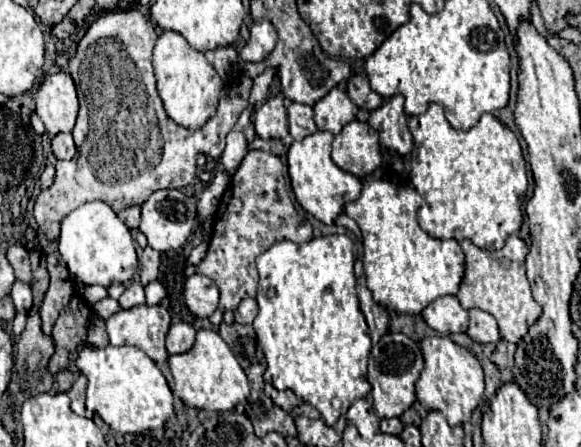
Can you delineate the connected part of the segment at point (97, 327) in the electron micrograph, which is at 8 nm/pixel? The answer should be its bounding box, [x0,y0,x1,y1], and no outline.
[88,314,110,348]

